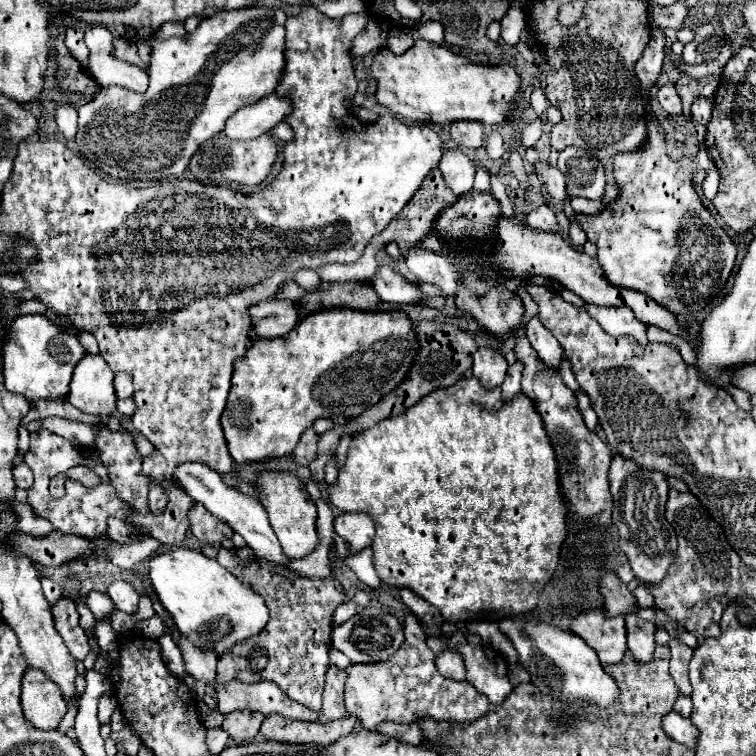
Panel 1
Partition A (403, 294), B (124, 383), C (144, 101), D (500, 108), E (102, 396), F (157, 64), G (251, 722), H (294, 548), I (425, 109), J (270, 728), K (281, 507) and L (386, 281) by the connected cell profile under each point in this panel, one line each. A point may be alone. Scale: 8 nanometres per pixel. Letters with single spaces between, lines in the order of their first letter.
A L
B
C F
D I
E
G
H K
J

